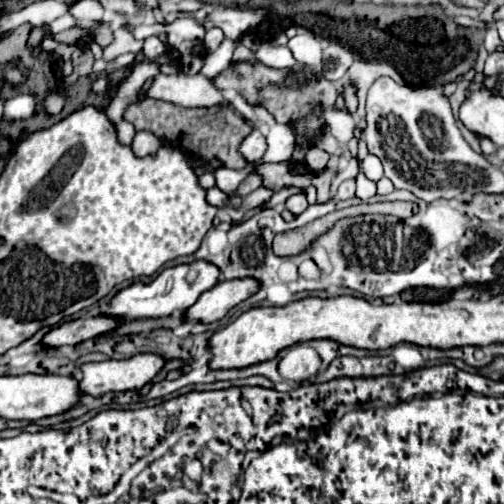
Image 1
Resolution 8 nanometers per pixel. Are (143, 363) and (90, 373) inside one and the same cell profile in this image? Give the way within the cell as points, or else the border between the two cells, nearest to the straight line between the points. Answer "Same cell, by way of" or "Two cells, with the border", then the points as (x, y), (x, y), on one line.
Same cell, by way of (117, 372)

